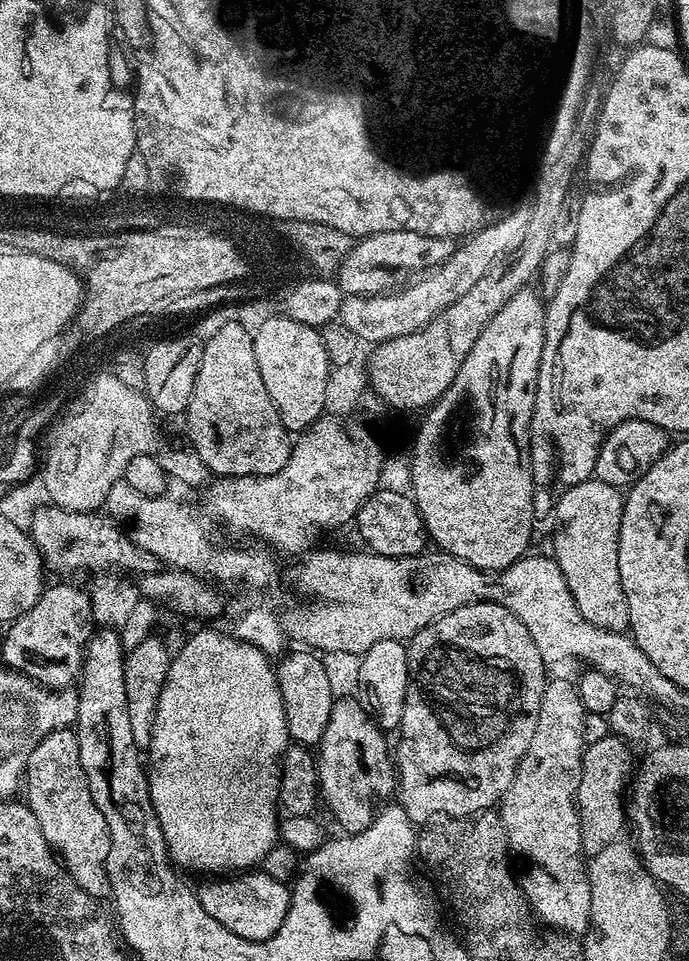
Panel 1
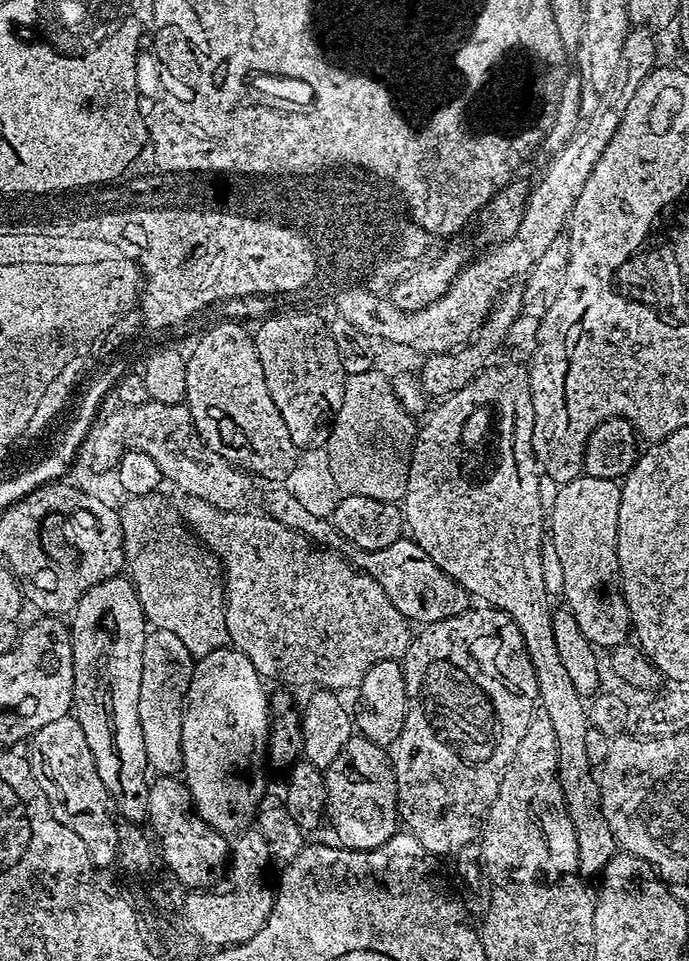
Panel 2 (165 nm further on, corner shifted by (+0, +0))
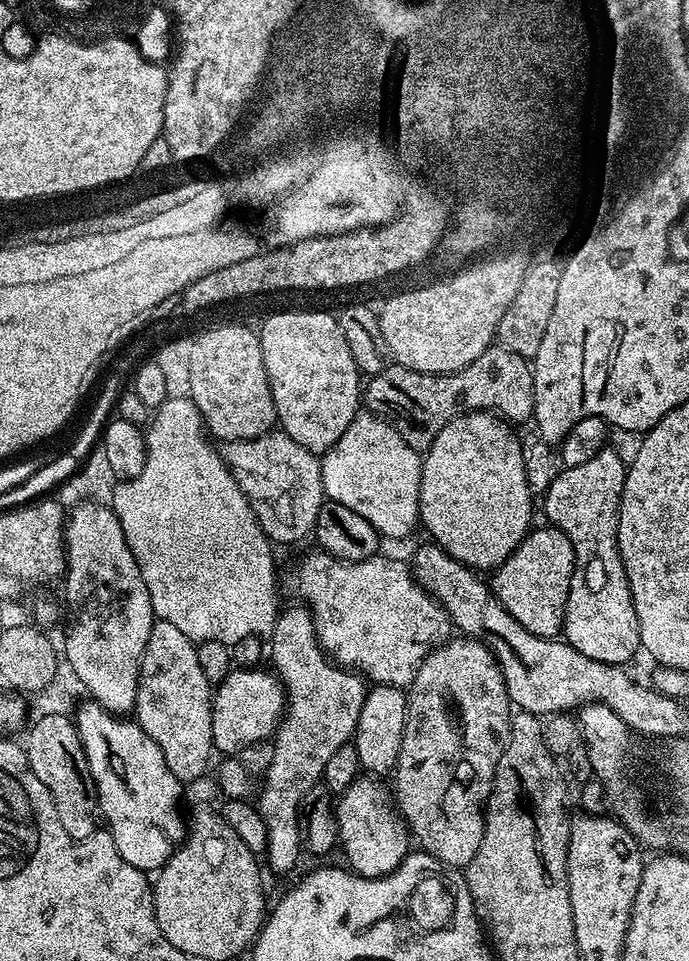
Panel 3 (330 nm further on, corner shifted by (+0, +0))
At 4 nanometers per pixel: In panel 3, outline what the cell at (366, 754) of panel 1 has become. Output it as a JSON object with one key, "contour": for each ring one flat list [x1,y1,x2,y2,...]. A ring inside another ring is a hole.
{"contour":[[358,778,346,791,339,793,336,800,336,817,338,818,338,830,340,838,339,847,344,847,344,856,347,867,358,876,388,876,402,863,409,854,410,833,403,816,400,815,391,791,388,792,376,778]]}

